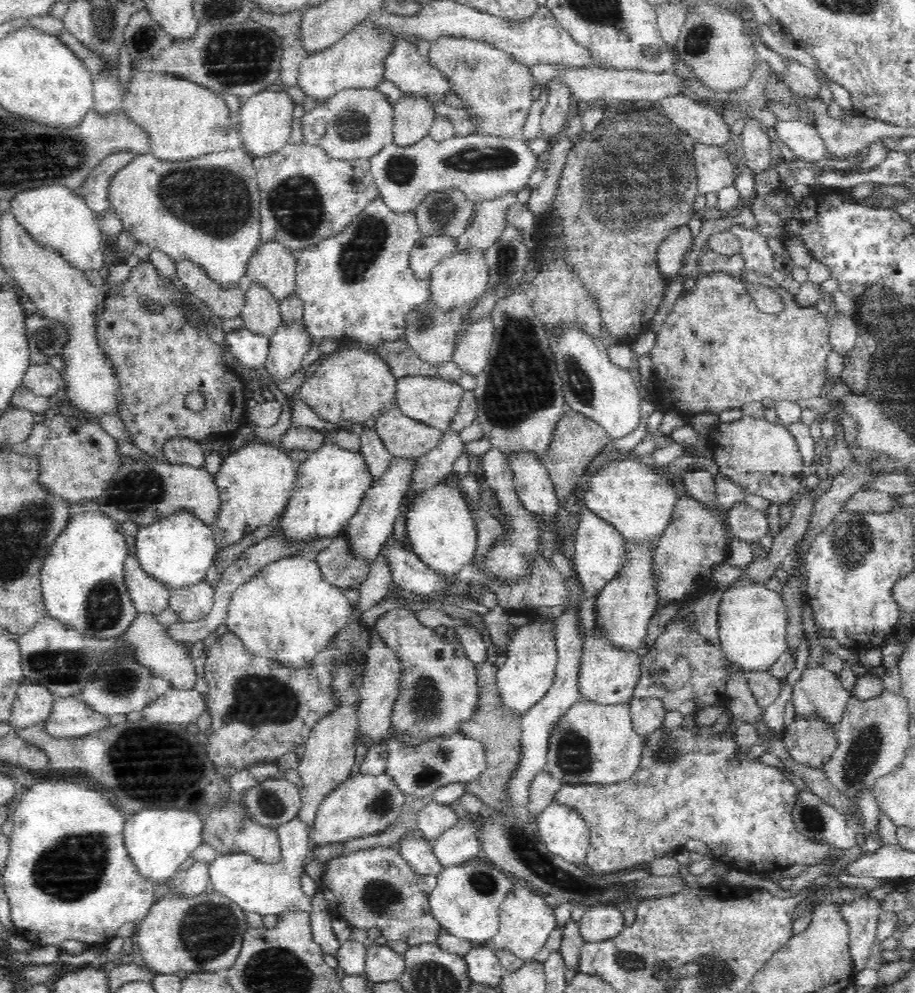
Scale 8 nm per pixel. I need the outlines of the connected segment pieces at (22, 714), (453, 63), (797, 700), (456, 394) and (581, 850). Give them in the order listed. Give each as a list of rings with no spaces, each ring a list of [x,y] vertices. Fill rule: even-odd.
[[[24,677],[18,685],[17,698],[8,718],[11,726],[44,724],[53,710],[55,700],[56,694],[46,685]]]
[[[442,33],[430,42],[429,59],[452,82],[454,91],[469,104],[470,116],[478,133],[498,133],[504,136],[521,135],[530,106],[535,79],[531,70],[517,63],[511,54],[458,33]]]
[[[818,661],[807,663],[806,668],[800,674],[800,678],[794,682],[792,689],[796,716],[818,713],[836,724],[838,724],[842,711],[846,708],[850,698],[849,690],[843,686],[836,672],[824,668],[822,663],[818,663]]]
[[[414,373],[395,379],[394,388],[394,404],[398,405],[408,417],[424,421],[425,424],[436,428],[440,432],[451,427],[463,391],[458,381],[446,379],[440,373],[435,375]]]
[[[558,799],[551,802],[537,820],[538,834],[550,853],[578,865],[583,864],[591,832],[582,813]]]

